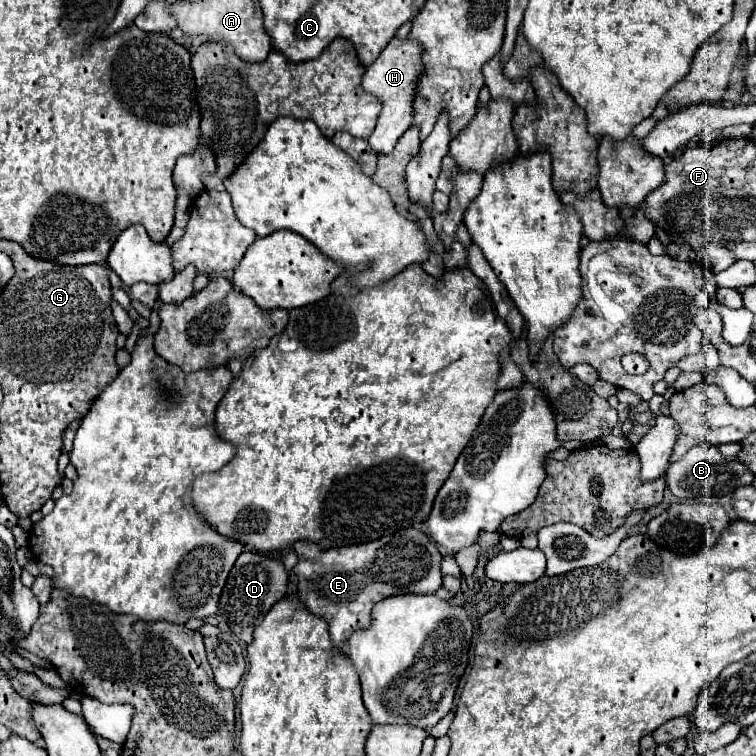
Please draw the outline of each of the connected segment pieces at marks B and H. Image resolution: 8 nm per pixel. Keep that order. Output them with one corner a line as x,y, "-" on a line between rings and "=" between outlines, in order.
700,444
690,448
680,460
672,462
666,472
666,482
668,488
674,496
686,498
686,500
696,500
696,498
720,498
720,496
730,496
738,486
752,484
754,474
744,466
740,460
728,460
720,454
718,446
712,444
=
392,38
388,46
382,50
378,60
366,68
364,78
362,78
362,88
364,92
376,96
382,104
382,112
378,116
378,124
368,138
368,144
376,154
390,154
398,142
398,138
410,128
412,122
412,98
416,90
416,78
420,76
422,62
420,62
422,48
414,40
398,40

